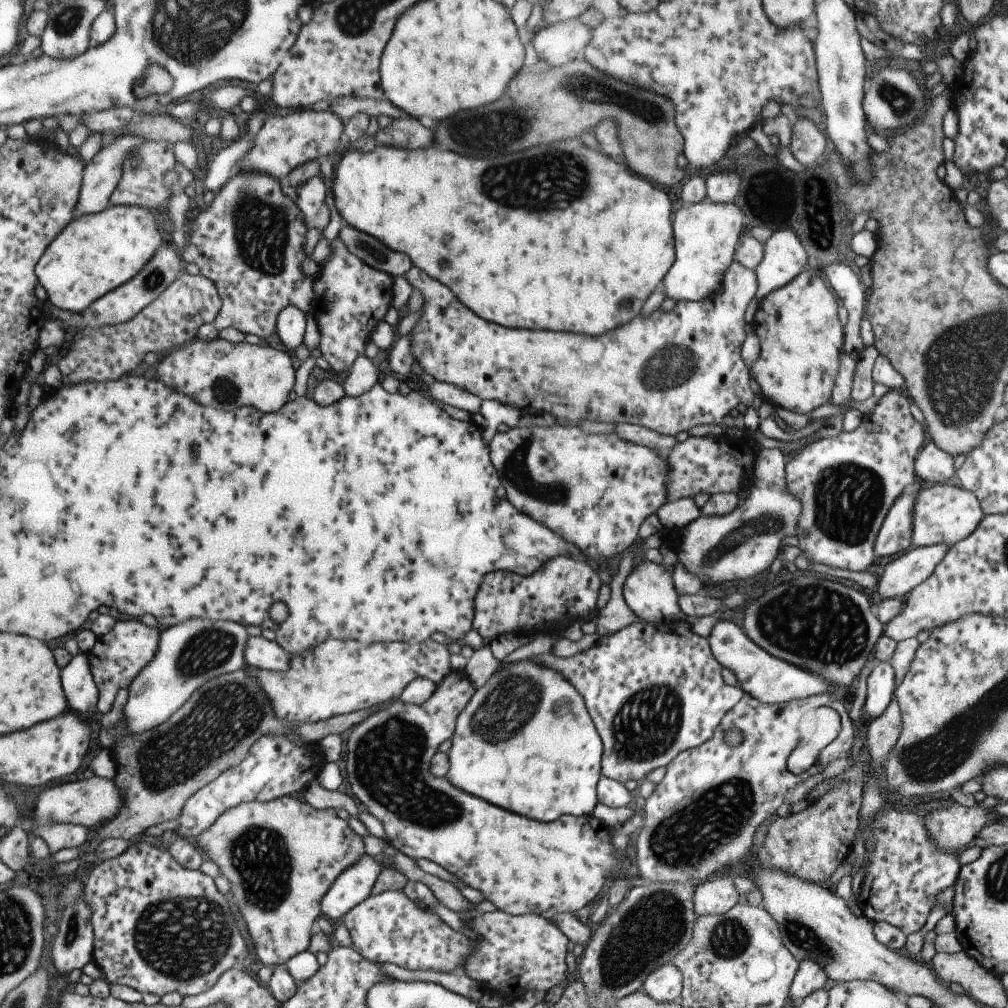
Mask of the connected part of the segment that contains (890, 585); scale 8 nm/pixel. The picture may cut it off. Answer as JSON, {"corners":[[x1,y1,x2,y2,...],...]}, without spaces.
{"corners":[[947,544,909,548,901,556,883,564,883,572,878,575,876,583,879,599,905,597,910,590,931,576,947,550]]}

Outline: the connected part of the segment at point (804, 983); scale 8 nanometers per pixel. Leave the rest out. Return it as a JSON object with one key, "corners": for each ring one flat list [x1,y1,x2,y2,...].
{"corners":[[811,960,798,961,798,968,789,985,789,1002,801,1000,809,996,813,990,823,988,825,980,827,980,827,974,819,964]]}

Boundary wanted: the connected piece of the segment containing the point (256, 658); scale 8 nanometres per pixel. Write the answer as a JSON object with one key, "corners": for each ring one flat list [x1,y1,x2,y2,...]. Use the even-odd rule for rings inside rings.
{"corners":[[261,635,247,636,243,646,243,662,250,669,283,672,289,668,289,654,275,641,266,640]]}

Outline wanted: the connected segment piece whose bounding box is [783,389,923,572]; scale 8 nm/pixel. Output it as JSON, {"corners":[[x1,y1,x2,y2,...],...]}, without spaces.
{"corners":[[888,389,871,412,861,416,855,430,842,430,836,436,812,441,785,462,783,474,787,490,801,502,801,514,794,538,797,538,797,548,810,567,821,563,831,569,863,572,873,562,877,563,873,542,884,516,895,498,901,496,903,488,915,482,913,462,923,447,922,424,911,417,907,399,895,390]]}

